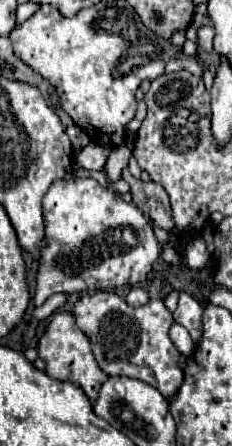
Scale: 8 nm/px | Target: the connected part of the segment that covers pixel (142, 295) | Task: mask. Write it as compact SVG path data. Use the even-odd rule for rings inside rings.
M133 287L130 292L128 292L128 296L126 296L126 300L132 304L132 306L142 306L142 304L146 304L149 300L149 293L146 289L142 287Z

